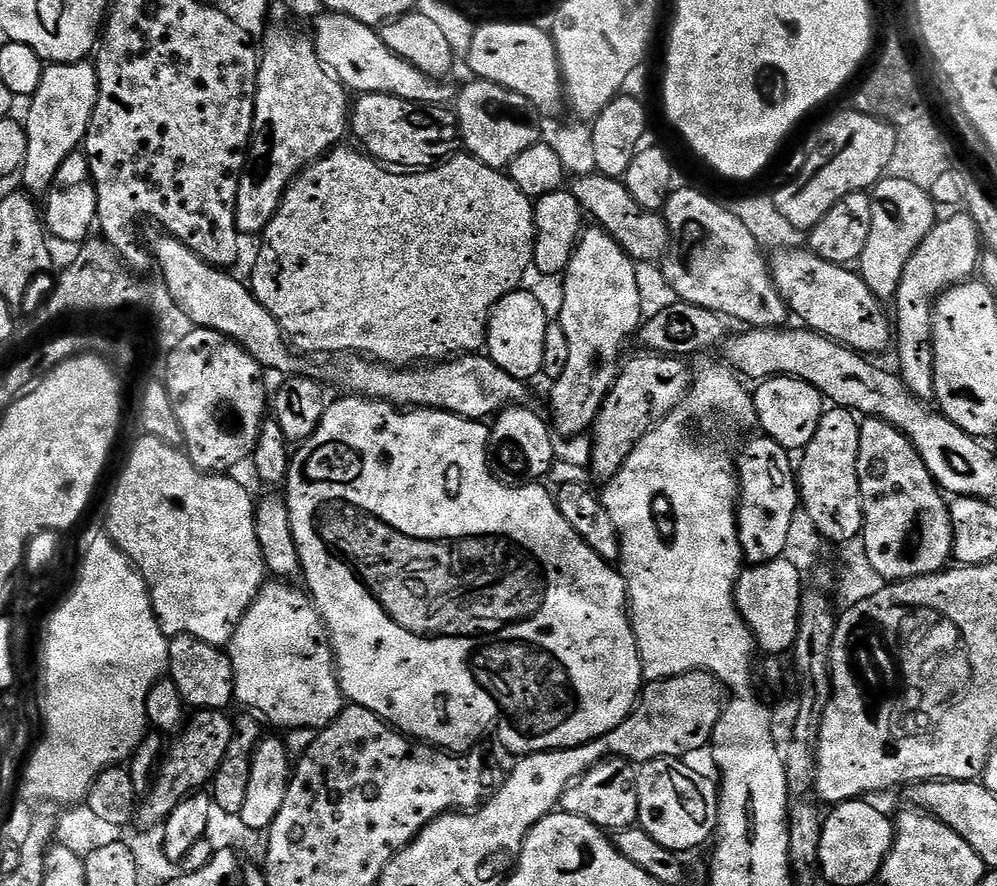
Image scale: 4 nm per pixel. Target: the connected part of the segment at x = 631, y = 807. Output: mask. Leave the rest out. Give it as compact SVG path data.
M609 756L569 785L560 799L560 808L578 818L586 818L586 822L612 834L621 832L623 828L631 828L640 818L637 771L637 765L632 761L620 756Z

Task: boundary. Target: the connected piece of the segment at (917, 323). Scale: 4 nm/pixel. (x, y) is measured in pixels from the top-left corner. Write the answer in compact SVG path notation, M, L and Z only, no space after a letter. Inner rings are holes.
M960 210L957 216L937 219L930 234L926 234L918 250L914 250L910 262L906 262L906 270L902 270L902 282L894 301L894 349L900 363L899 378L919 400L932 402L936 399L932 341L932 314L936 302L954 285L965 283L977 275L981 255L980 231L968 212Z

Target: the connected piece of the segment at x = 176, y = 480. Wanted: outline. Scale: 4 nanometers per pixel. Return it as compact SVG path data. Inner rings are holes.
M147 434L141 435L141 440L128 452L128 461L112 488L112 497L108 500L108 528L106 535L117 544L132 560L132 565L140 571L140 577L148 583L148 593L152 599L152 609L156 615L158 626L164 631L165 636L193 636L207 644L227 646L232 640L232 634L238 622L246 614L266 578L266 569L262 550L258 546L256 537L256 504L252 496L228 474L215 472L201 472L194 466L194 462L179 447L162 442L158 438Z

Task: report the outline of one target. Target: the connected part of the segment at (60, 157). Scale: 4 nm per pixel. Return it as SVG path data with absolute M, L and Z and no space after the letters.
M79 60L73 64L48 64L45 67L38 90L27 101L28 120L23 121L24 133L28 136L22 169L23 191L40 198L52 187L58 166L83 145L99 93L95 63Z

